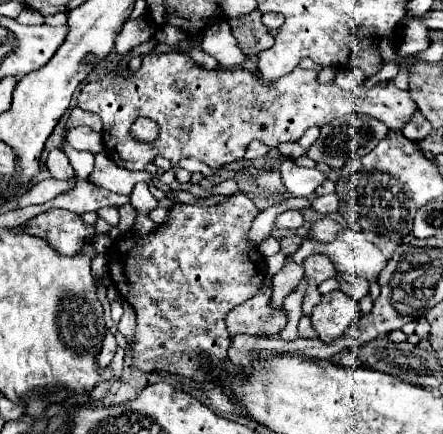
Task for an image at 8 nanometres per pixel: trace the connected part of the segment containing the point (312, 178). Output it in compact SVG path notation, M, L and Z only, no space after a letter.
M283 159L279 165L281 179L287 191L295 197L309 197L325 179L335 179L335 169L323 173L319 169L305 169L291 163L291 159Z

